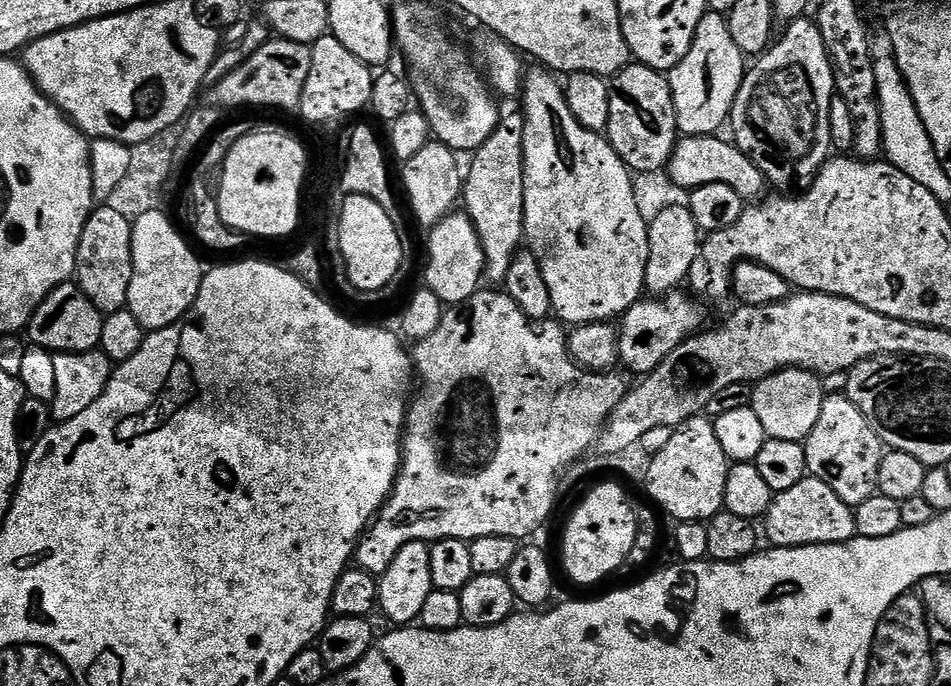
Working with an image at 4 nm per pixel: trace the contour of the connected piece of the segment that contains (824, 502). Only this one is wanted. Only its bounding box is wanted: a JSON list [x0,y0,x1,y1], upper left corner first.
[762,476,856,548]

